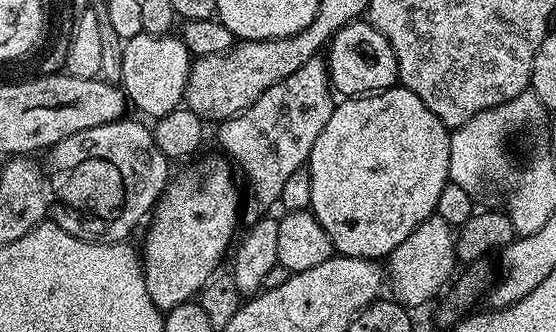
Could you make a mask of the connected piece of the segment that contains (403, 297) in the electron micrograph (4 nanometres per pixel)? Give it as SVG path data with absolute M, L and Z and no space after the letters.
M433 214L414 230L414 234L410 234L410 238L406 238L406 242L402 242L402 246L398 246L387 256L386 276L390 281L390 292L392 288L391 295L399 303L415 310L419 304L424 304L439 294L440 287L453 279L452 271L456 267L458 261L453 225Z

